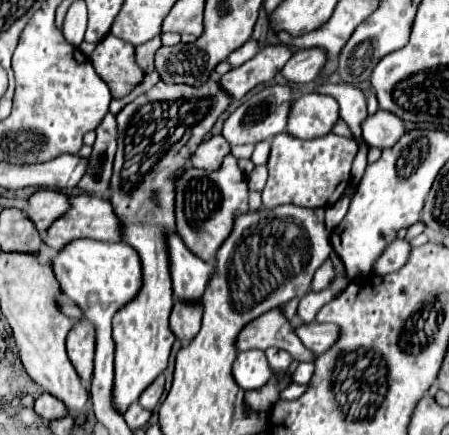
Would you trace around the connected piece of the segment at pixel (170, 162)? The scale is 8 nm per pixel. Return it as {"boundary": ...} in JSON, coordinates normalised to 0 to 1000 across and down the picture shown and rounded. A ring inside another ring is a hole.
{"boundary":[[[354,186],[341,205],[332,205],[332,214],[318,214],[301,232],[283,237],[261,264],[265,343],[247,407],[247,471],[274,503],[278,559],[301,568],[318,614],[318,660],[310,678],[252,729],[252,931],[261,931],[269,954],[292,926],[310,922],[314,903],[350,871],[350,862],[367,853],[381,798],[390,789],[390,766],[376,752],[385,669],[367,563],[367,540],[376,526],[390,531],[390,444],[381,407],[416,384],[421,356],[510,241],[514,228],[492,214],[492,200],[479,186],[465,186],[452,200],[372,195]],[[341,439],[350,444],[350,462],[332,457]]]}

